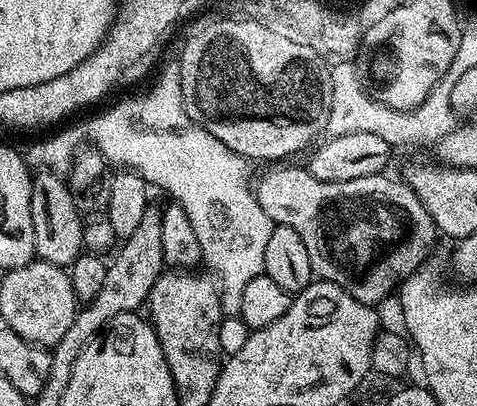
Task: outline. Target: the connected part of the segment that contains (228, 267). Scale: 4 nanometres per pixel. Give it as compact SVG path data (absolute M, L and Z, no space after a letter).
M172 60L159 67L156 83L145 94L136 94L133 98L124 98L113 104L109 110L101 112L97 118L88 122L88 134L91 145L104 153L109 163L116 168L135 170L144 177L144 181L153 187L161 186L166 193L172 194L171 201L179 204L190 216L194 232L198 235L198 244L202 244L203 265L214 275L220 287L220 308L225 315L239 315L242 308L242 291L254 276L264 273L266 243L270 241L273 222L262 210L262 204L256 199L253 183L248 183L252 170L249 159L232 153L222 140L210 133L207 126L198 125L197 119L187 114L183 104L180 63Z

